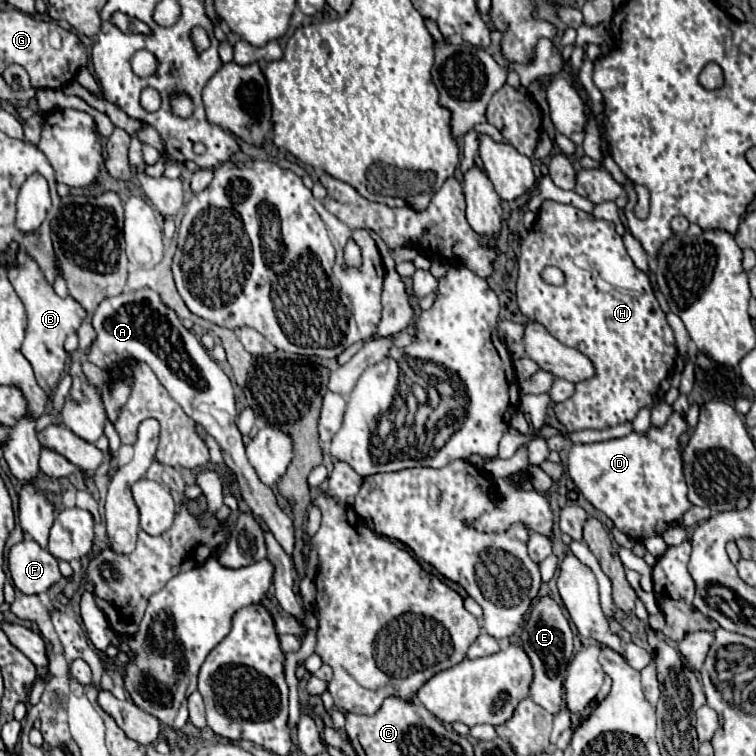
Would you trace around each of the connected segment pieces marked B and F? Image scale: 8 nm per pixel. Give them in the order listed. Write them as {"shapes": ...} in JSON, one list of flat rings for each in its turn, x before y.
{"shapes":[[[25,250,17,252,15,264,9,268,9,280,11,280,17,296,21,298,21,302,23,302,23,306,27,310,27,318,29,318,21,352,31,362,39,386,47,394,51,394,53,388,61,380,61,372,65,372,67,352,63,350,63,342,65,342,65,338,71,332,79,330,79,326,87,318,87,312,85,312,85,308,73,296,59,298,55,294,53,286,45,280,45,276,43,276,41,268,37,266,37,262]],[[23,540,11,546,9,574,23,594,41,594,61,578,57,558,35,540]]]}

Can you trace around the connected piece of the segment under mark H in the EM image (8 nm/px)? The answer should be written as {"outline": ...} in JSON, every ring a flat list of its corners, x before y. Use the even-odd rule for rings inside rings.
{"outline":[[551,200,543,202,537,222,519,246,519,310,529,320,543,324,561,344,583,352,595,366,591,380,577,382,575,394,553,406,557,420,567,432,605,430,633,422,641,408,653,404,661,382,675,372,675,336,653,290,640,295,624,288,613,290,613,286,589,266,585,254,609,254,605,250,611,250,611,254,627,254,613,222,599,222,579,208],[581,254,583,257,575,262,575,256],[545,266,561,268,565,284,551,286,543,282,541,270]]}

